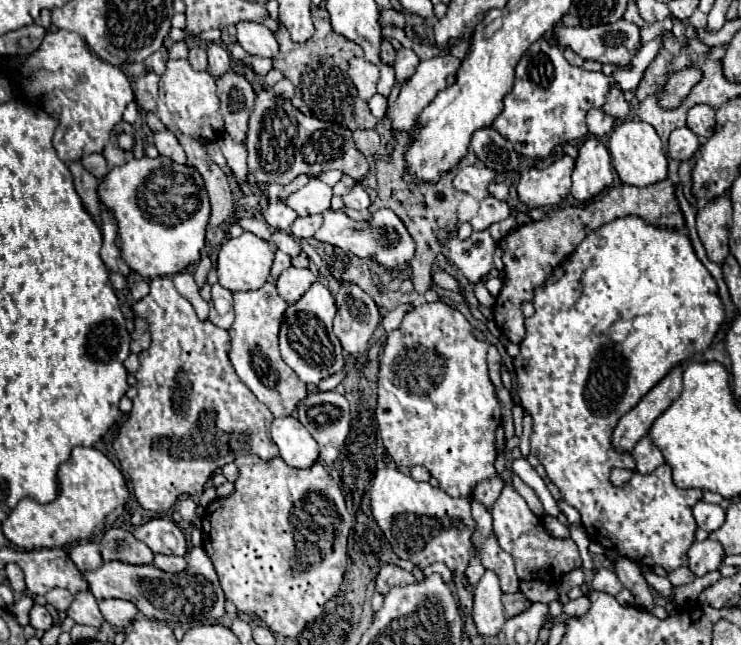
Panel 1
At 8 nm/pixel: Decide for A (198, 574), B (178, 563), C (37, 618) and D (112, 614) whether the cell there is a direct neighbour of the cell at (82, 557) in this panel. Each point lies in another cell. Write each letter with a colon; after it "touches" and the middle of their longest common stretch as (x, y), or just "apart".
A: touches (95, 569)
B: apart
C: apart
D: apart

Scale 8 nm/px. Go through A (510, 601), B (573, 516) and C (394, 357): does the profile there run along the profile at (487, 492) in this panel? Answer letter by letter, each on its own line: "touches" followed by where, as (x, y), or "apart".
A: apart
B: apart
C: touches (481, 481)

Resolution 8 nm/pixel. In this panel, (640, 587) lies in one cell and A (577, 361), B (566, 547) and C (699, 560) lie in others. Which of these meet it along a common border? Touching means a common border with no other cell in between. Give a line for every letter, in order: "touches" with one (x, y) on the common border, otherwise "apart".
A: touches (631, 560)
B: apart
C: apart

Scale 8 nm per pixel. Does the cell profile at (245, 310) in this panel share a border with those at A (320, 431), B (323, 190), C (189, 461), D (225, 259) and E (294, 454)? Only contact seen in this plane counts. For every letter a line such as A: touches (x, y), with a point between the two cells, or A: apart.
A: touches (300, 402)
B: apart
C: touches (241, 379)
D: touches (252, 290)
E: touches (285, 416)

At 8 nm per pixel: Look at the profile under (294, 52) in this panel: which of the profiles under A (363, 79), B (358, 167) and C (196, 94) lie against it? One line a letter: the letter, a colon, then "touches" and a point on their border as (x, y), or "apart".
A: touches (349, 75)
B: touches (323, 120)
C: apart

